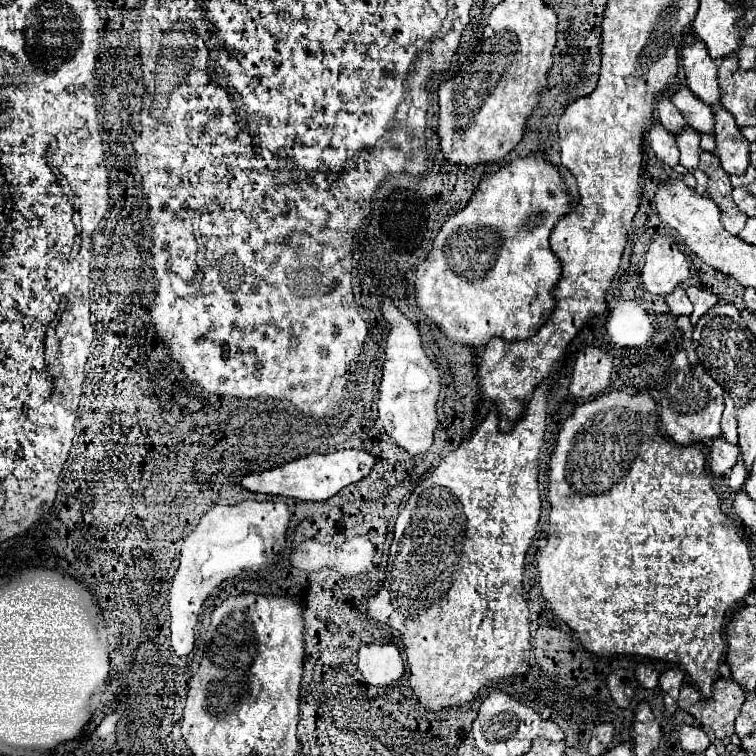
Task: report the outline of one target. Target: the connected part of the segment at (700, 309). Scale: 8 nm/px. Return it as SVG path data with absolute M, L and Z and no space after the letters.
M689 287L687 296L695 307L695 311L690 315L693 325L717 303L717 297L711 293L711 289L705 289L705 287Z

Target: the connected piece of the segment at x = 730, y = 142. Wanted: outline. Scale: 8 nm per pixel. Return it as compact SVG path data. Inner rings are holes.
M719 109L715 113L715 141L723 169L729 175L743 175L749 167L749 141L741 135L735 119L727 109Z

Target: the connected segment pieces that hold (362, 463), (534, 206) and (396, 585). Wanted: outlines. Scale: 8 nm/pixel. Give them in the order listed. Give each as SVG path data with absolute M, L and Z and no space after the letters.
M355 449L327 453L327 455L307 455L291 463L285 463L281 467L275 467L271 471L249 473L241 479L241 485L253 493L283 495L283 497L295 497L301 501L325 501L333 497L337 491L341 491L343 487L367 477L373 463L375 463L373 455L369 455L367 451L355 451Z
M543 151L529 153L497 171L483 173L471 201L463 211L445 221L429 257L417 267L415 289L419 309L447 339L459 345L481 347L495 335L507 341L533 337L555 309L553 291L561 277L561 263L549 249L549 235L555 223L569 211L571 199L565 191L565 181L557 167L547 163Z
M541 381L527 411L509 433L499 431L499 413L491 407L481 427L477 427L457 449L447 453L447 457L427 473L423 483L417 483L419 487L409 491L403 499L401 511L411 501L409 525L413 531L411 535L415 535L413 553L389 557L385 579L377 593L367 601L367 613L377 621L387 623L403 639L411 669L409 685L427 709L463 705L471 701L487 681L523 675L529 667L531 635L527 603L523 599L523 567L541 514L537 455L543 447L547 401L549 385L547 381Z

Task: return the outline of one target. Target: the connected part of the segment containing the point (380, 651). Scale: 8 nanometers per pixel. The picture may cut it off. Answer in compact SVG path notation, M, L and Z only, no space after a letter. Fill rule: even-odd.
M371 643L371 645L361 647L357 667L363 679L375 687L387 687L405 675L401 651L393 643L387 643L387 645ZM387 667L389 667L389 673L387 673ZM391 667L395 669L393 673L391 673Z

